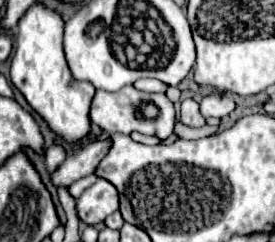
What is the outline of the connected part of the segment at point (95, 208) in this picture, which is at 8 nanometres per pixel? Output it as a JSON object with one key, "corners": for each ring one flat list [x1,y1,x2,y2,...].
{"corners":[[100,177,92,187,88,187,80,195,76,203,76,211,86,225,100,225,110,213,118,211,116,187]]}

